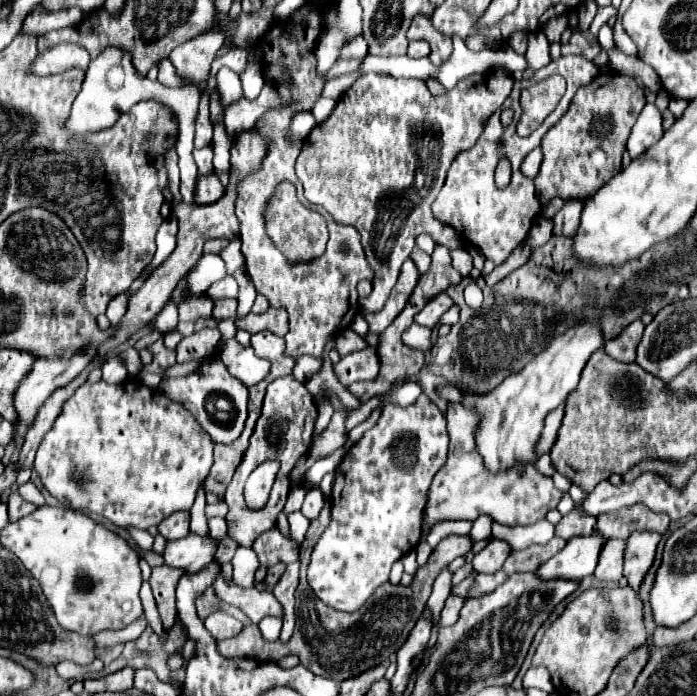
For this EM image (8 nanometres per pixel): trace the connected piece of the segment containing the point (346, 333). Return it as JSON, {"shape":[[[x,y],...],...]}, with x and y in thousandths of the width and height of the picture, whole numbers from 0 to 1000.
{"shape":[[[498,471],[498,474],[492,474],[492,477],[481,486],[481,500],[486,503],[489,511],[495,511],[495,509],[501,509],[501,506],[527,500],[527,491],[524,491],[515,480],[509,480],[504,471]]]}

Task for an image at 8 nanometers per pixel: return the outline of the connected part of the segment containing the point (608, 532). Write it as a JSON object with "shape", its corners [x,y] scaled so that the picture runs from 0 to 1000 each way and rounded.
{"shape":[[[911,724],[885,736],[862,739],[857,744],[857,761],[862,761],[862,767],[871,773],[888,776],[900,776],[911,761],[937,761],[954,767],[960,761],[960,744],[957,739],[934,736],[923,724]]]}

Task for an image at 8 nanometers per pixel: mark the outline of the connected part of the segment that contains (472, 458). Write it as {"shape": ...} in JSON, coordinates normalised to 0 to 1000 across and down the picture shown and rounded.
{"shape":[[[644,578],[638,601],[644,618],[644,661],[621,687],[607,744],[607,773],[621,753],[636,747],[681,747],[684,741],[699,739],[716,753],[747,756],[782,744],[782,739],[799,727],[805,707],[793,698],[793,690],[773,681],[762,664],[747,664],[716,681],[696,675],[693,658],[687,658],[687,649],[681,647],[681,618],[687,615],[687,598],[681,589],[661,578]]]}

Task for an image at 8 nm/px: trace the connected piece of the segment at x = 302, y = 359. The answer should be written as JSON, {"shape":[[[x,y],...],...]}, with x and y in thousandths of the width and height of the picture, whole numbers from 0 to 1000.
{"shape":[[[429,511],[426,514],[426,523],[418,534],[418,540],[426,546],[426,549],[438,549],[443,546],[452,534],[458,534],[463,526],[463,514],[455,514],[455,511]]]}

